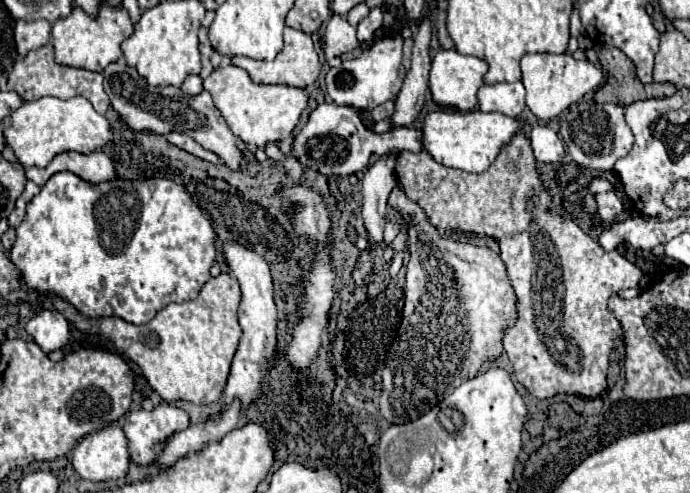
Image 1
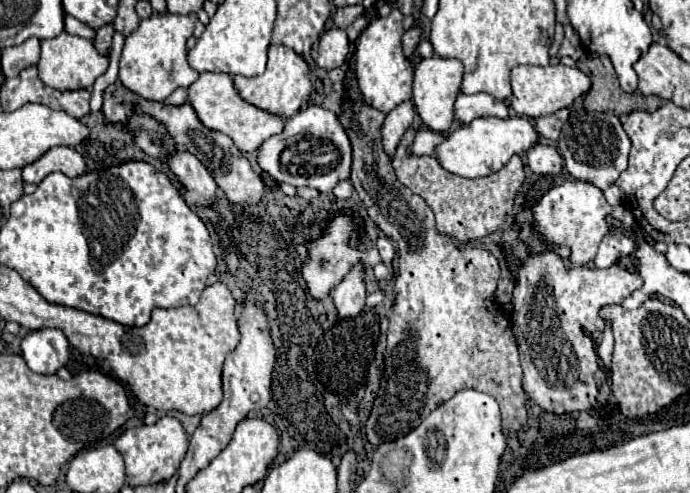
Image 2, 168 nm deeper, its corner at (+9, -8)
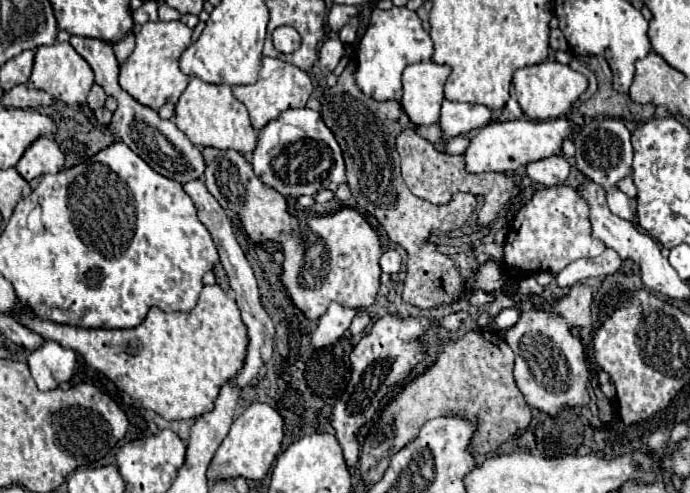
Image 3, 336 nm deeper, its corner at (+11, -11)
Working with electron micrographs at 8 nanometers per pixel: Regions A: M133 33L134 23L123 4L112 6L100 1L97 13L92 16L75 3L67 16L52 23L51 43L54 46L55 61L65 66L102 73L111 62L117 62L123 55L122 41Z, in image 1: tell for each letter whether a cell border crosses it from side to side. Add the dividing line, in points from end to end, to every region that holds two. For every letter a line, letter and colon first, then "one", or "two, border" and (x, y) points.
A: one

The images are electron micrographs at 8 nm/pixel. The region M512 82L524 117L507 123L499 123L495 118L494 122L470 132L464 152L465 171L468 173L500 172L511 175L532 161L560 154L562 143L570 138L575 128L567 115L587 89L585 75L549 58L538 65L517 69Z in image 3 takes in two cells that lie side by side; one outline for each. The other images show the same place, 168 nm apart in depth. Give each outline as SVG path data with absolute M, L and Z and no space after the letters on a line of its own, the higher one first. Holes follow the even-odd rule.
M553 58L538 65L517 69L512 78L515 85L515 96L524 117L530 121L550 121L567 117L574 103L584 93L588 86L585 75L573 70L569 65L563 65Z
M568 116L543 122L530 121L528 118L523 117L517 121L511 120L507 123L499 123L495 118L494 122L488 123L485 127L481 127L480 129L476 129L476 131L470 132L469 143L464 152L465 171L473 174L500 172L511 175L515 173L516 170L523 166L527 166L532 161L538 161L538 159L560 154L562 152L562 143L564 140L570 138L574 128L575 125Z

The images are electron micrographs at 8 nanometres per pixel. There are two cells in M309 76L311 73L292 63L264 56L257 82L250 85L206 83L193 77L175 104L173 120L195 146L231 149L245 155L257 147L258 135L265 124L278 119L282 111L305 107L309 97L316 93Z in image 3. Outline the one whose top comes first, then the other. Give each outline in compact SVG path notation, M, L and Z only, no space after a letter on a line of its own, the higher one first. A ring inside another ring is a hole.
M264 56L257 82L250 85L232 86L232 92L234 97L245 105L254 129L261 130L265 124L278 119L282 111L305 107L309 97L316 93L309 76L312 76L311 73L299 69L292 63Z
M197 77L189 80L187 88L177 100L173 120L195 146L231 149L242 155L254 151L260 135L260 130L251 125L245 105L234 97L232 86L225 83L206 83Z

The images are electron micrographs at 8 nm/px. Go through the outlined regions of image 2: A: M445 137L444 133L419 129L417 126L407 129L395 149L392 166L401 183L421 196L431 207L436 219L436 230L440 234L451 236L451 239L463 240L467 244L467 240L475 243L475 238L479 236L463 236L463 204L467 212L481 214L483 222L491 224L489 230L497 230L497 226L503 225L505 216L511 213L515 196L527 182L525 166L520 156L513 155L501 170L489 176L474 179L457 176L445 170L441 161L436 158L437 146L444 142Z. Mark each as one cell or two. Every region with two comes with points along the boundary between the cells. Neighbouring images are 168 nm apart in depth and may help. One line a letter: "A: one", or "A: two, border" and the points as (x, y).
A: two, border (417, 128), (408, 150), (416, 155), (426, 154), (435, 157)

